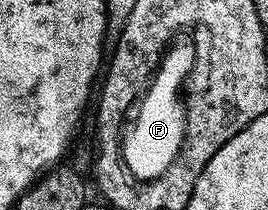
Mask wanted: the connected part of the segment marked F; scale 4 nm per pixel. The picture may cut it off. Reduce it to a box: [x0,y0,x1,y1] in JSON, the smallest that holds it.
[120,36,196,181]

